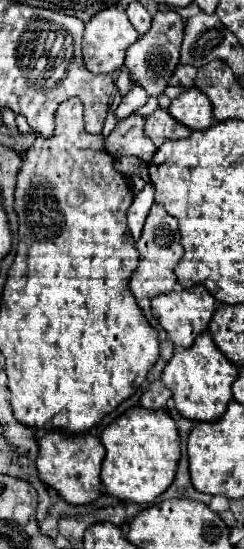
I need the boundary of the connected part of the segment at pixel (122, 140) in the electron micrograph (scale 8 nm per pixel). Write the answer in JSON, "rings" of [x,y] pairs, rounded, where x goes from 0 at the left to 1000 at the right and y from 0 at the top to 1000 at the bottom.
{"rings":[[[533,208],[525,215],[500,215],[434,251],[434,273],[451,273],[451,281],[467,281],[475,288],[557,281],[615,295],[639,266],[590,248],[590,215]]]}

